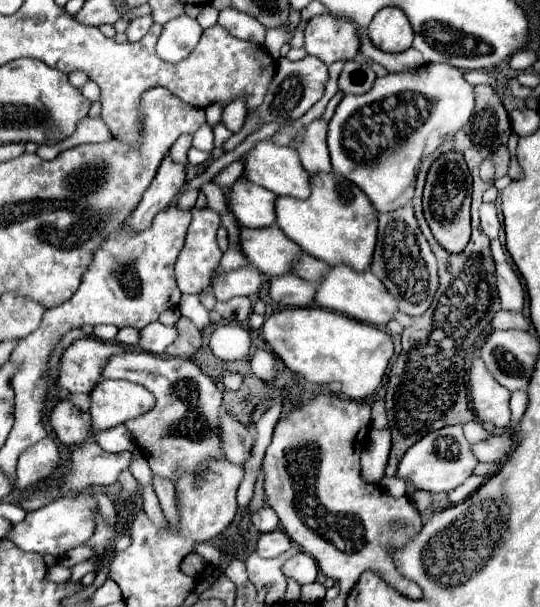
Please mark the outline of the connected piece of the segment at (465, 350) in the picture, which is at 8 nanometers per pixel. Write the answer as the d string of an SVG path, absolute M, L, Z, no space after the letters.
M426 156L418 170L414 210L420 230L428 238L436 258L440 286L432 300L432 306L424 316L414 318L414 324L402 332L402 354L392 364L386 384L386 414L392 432L392 450L388 458L386 476L394 476L398 462L406 450L432 430L440 430L450 424L466 424L476 418L468 398L468 356L480 334L490 326L490 320L500 310L500 298L496 288L496 268L490 254L490 240L480 228L480 220L472 222L472 236L468 246L460 254L450 254L432 236L422 216L422 186L430 156Z

